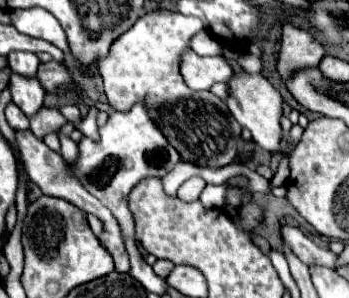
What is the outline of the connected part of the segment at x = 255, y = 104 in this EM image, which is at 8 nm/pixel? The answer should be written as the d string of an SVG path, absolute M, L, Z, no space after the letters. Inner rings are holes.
M245 71L235 73L229 81L229 87L231 87L231 93L227 99L227 107L233 113L233 117L237 119L237 123L251 131L253 141L261 149L265 149L269 153L277 153L281 149L281 141L283 141L283 129L281 129L283 97L281 97L281 93L259 73L249 75Z

